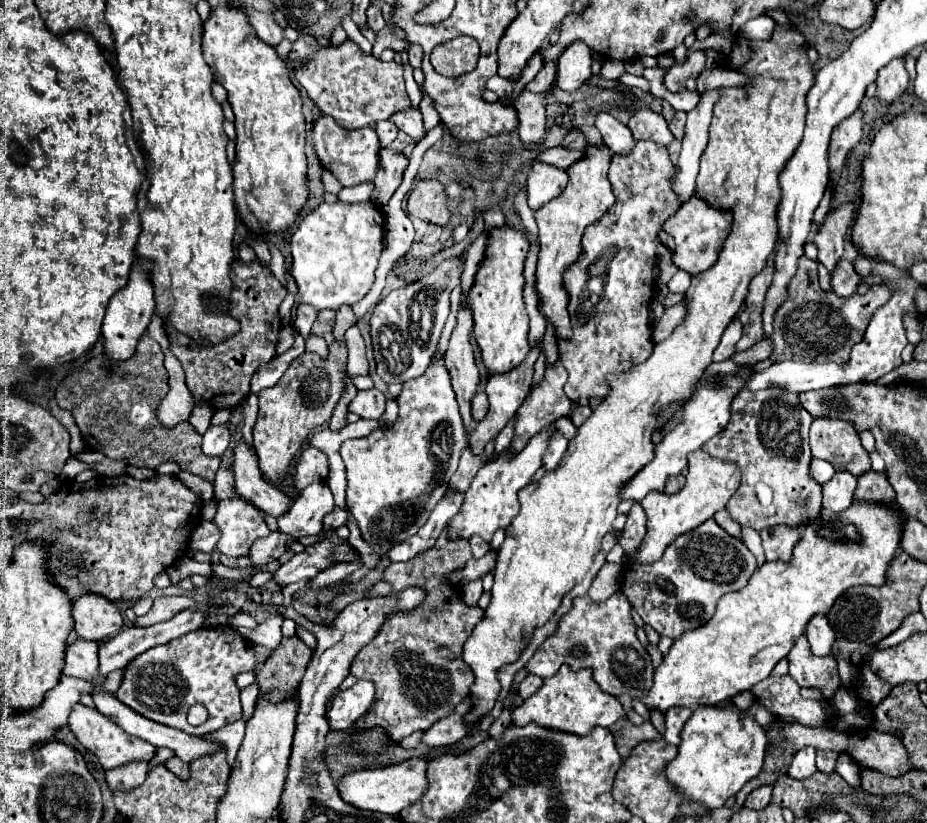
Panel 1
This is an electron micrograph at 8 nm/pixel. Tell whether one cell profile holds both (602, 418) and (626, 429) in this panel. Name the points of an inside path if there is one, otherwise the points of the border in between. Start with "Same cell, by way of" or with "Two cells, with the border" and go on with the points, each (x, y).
Same cell, by way of (613, 428)

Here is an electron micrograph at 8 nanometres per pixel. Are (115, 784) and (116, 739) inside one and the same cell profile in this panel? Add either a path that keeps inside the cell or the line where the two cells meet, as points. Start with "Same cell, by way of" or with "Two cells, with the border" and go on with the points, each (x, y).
Two cells, with the border (105, 771), (111, 770), (112, 768), (117, 768), (118, 766), (123, 766), (128, 762), (142, 760), (149, 761)

